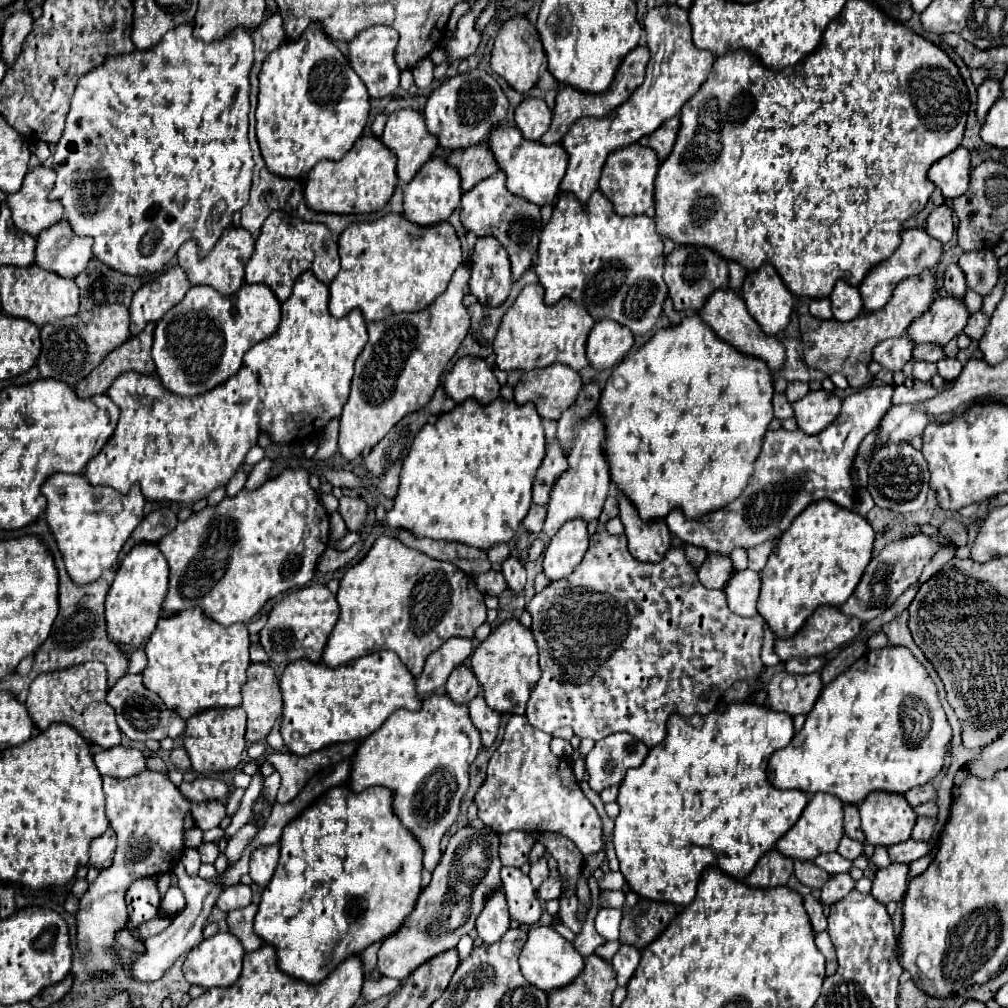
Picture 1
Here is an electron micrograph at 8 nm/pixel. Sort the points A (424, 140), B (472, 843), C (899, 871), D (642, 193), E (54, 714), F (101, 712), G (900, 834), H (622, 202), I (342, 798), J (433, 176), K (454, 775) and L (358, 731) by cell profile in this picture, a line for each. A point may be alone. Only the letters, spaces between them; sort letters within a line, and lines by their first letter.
A
B
C
D H
E F
G
I
J
K
L

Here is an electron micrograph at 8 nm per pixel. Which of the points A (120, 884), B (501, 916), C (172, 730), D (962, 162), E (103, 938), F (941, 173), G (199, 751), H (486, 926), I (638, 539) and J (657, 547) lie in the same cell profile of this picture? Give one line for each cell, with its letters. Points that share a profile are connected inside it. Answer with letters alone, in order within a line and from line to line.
A E
B H
C
D F
G
I J

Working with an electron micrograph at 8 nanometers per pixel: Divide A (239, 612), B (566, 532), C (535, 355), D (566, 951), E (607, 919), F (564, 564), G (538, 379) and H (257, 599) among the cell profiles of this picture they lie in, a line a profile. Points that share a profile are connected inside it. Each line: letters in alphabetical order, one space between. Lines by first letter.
A H
B F
C
D
E
G

